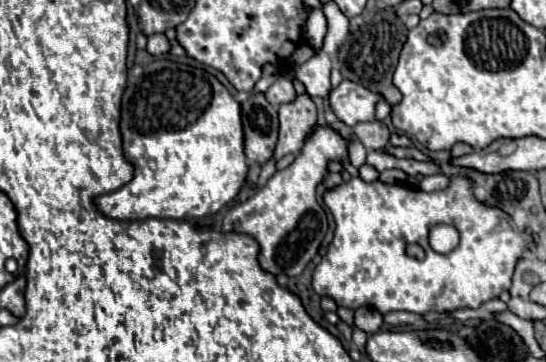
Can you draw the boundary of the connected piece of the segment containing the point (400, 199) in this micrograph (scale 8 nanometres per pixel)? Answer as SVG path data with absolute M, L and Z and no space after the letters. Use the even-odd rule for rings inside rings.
M351 178L341 186L325 192L325 204L335 218L335 236L329 244L327 254L321 258L313 272L313 290L319 296L329 296L337 306L357 310L361 306L373 306L381 314L407 310L415 314L445 312L457 308L479 308L487 300L497 298L503 290L509 290L515 262L521 250L529 246L529 236L515 230L511 218L499 210L477 202L471 194L471 182L465 178L451 178L447 190L423 192L405 186L389 186L377 182L363 182ZM435 224L451 224L459 230L461 242L449 254L437 254L429 246L429 230ZM407 244L419 244L425 250L425 260L409 258L405 252Z

